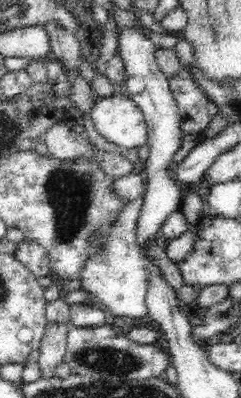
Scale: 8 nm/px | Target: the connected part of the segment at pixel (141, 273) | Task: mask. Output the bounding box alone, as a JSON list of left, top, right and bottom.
[79,196,148,322]

